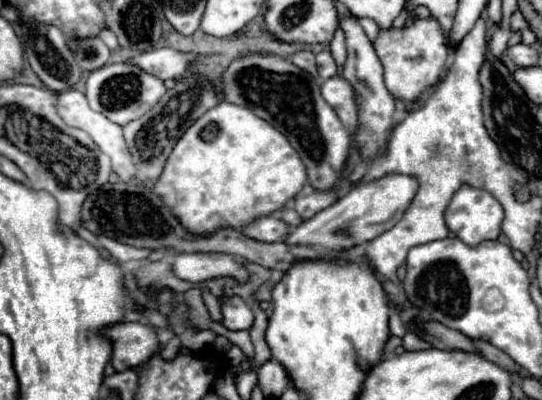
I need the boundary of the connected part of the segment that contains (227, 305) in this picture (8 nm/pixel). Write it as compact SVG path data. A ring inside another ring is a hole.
M223 297L221 299L221 313L223 313L223 327L231 329L231 331L239 331L239 329L251 329L253 325L253 311L247 307L247 303L239 297Z

